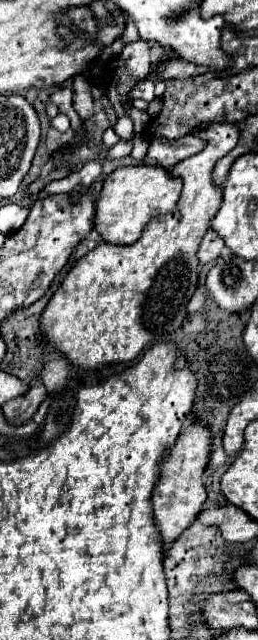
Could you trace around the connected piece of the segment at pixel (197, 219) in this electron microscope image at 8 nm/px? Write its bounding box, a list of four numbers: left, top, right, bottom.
[34,124,240,372]

